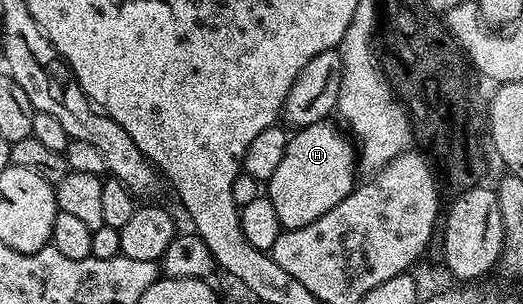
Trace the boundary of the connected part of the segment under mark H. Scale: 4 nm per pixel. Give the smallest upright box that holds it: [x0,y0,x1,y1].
[266,120,358,229]

